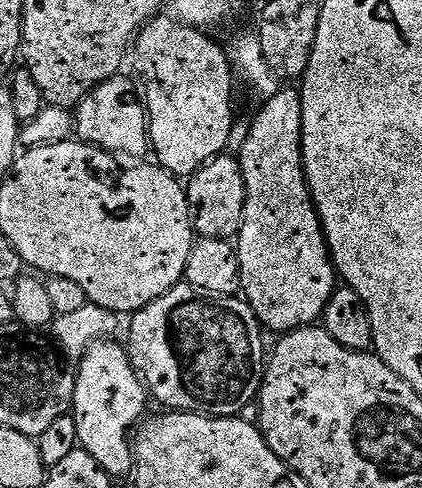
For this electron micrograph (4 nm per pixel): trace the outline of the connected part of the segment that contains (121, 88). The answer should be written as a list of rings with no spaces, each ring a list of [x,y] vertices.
[[[126,76],[109,78],[82,100],[75,110],[75,134],[90,146],[121,154],[141,154],[150,149],[149,115],[139,86]]]

